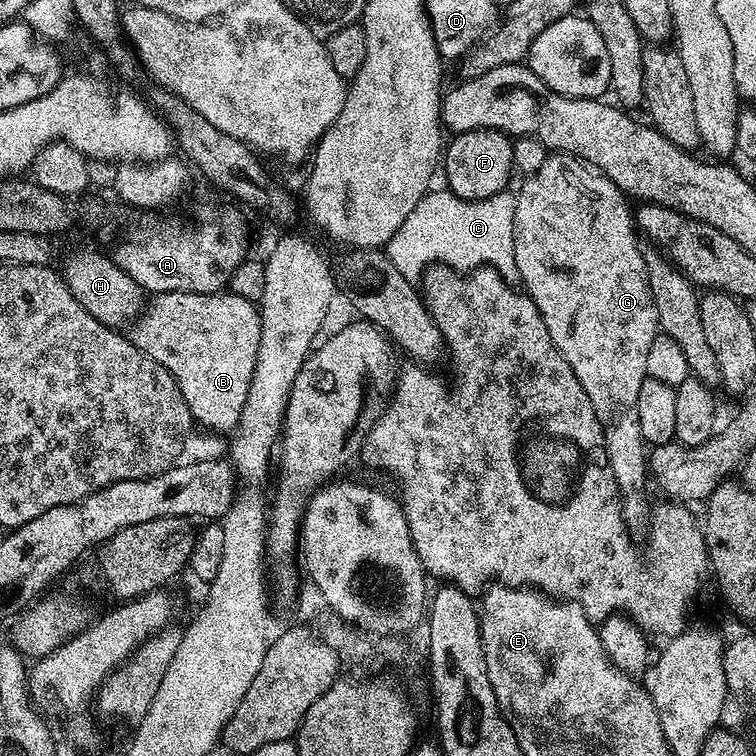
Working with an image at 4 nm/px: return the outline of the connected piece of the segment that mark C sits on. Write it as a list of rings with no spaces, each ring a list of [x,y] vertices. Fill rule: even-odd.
[[[430,190],[414,206],[410,218],[402,222],[398,234],[390,238],[386,255],[404,280],[416,282],[434,264],[454,268],[463,274],[485,266],[494,268],[505,280],[517,279],[514,262],[514,210],[511,191],[481,200],[463,200],[447,190]]]

